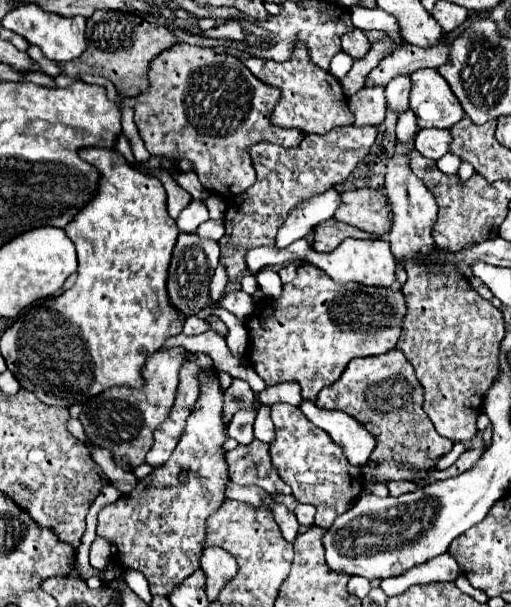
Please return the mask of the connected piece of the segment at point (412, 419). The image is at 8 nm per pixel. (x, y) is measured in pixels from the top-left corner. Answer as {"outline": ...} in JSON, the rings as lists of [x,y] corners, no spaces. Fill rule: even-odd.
{"outline":[[[399,349],[377,357],[353,359],[343,375],[329,387],[323,387],[317,395],[317,405],[323,409],[341,409],[355,417],[369,433],[377,437],[377,447],[371,459],[381,465],[393,465],[399,469],[379,469],[371,477],[381,479],[411,479],[411,471],[427,471],[435,461],[447,453],[453,443],[439,435],[423,411],[423,387],[417,381],[413,367]]]}

